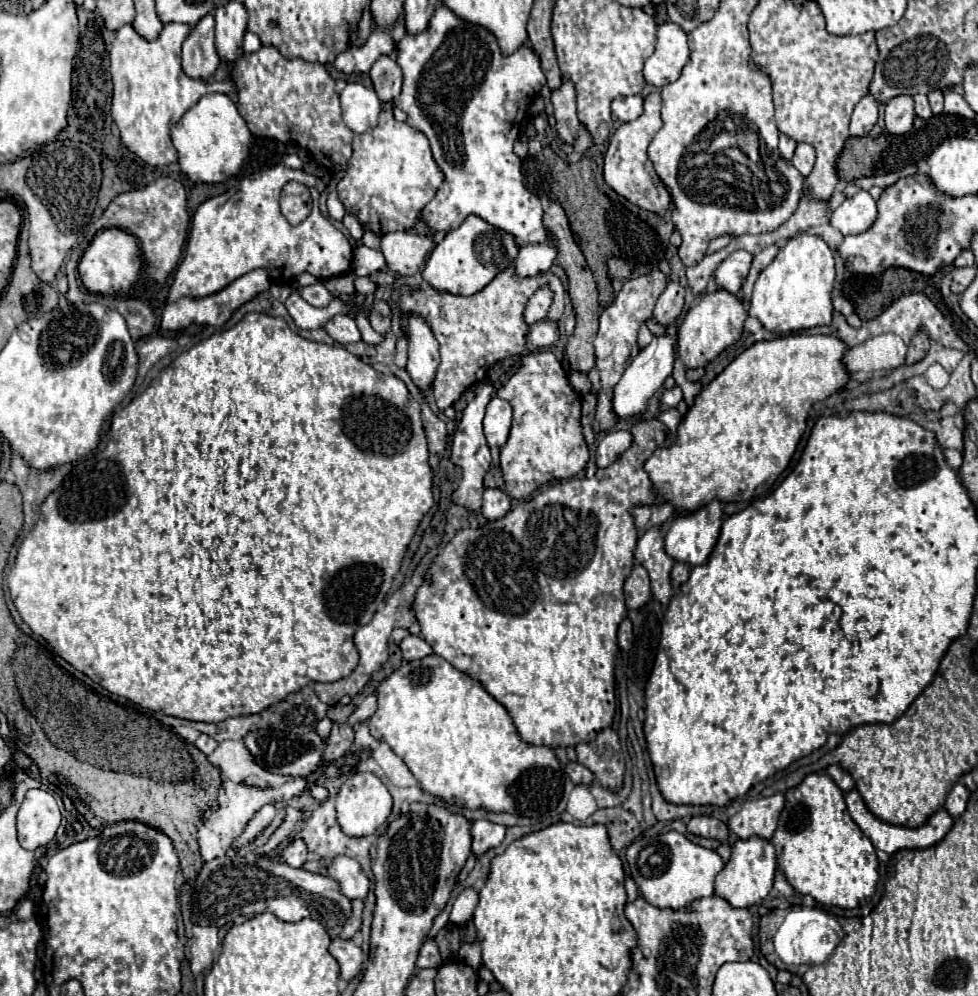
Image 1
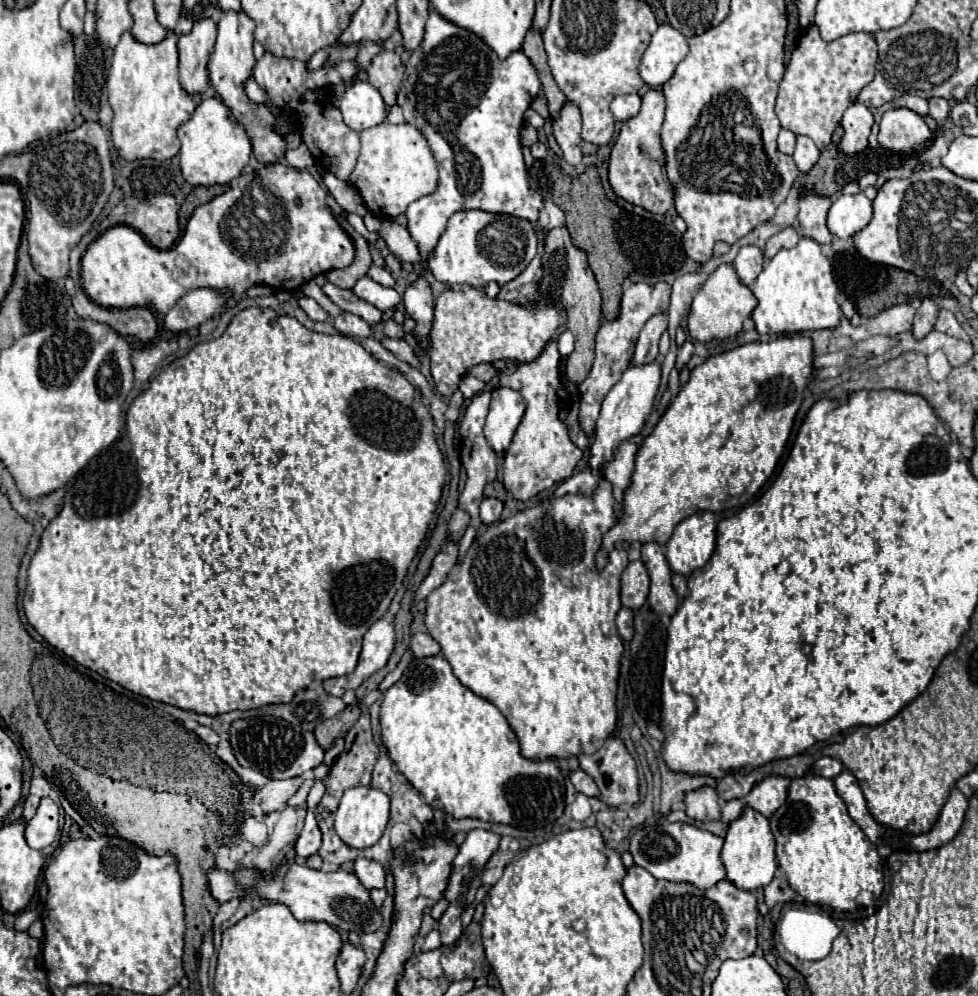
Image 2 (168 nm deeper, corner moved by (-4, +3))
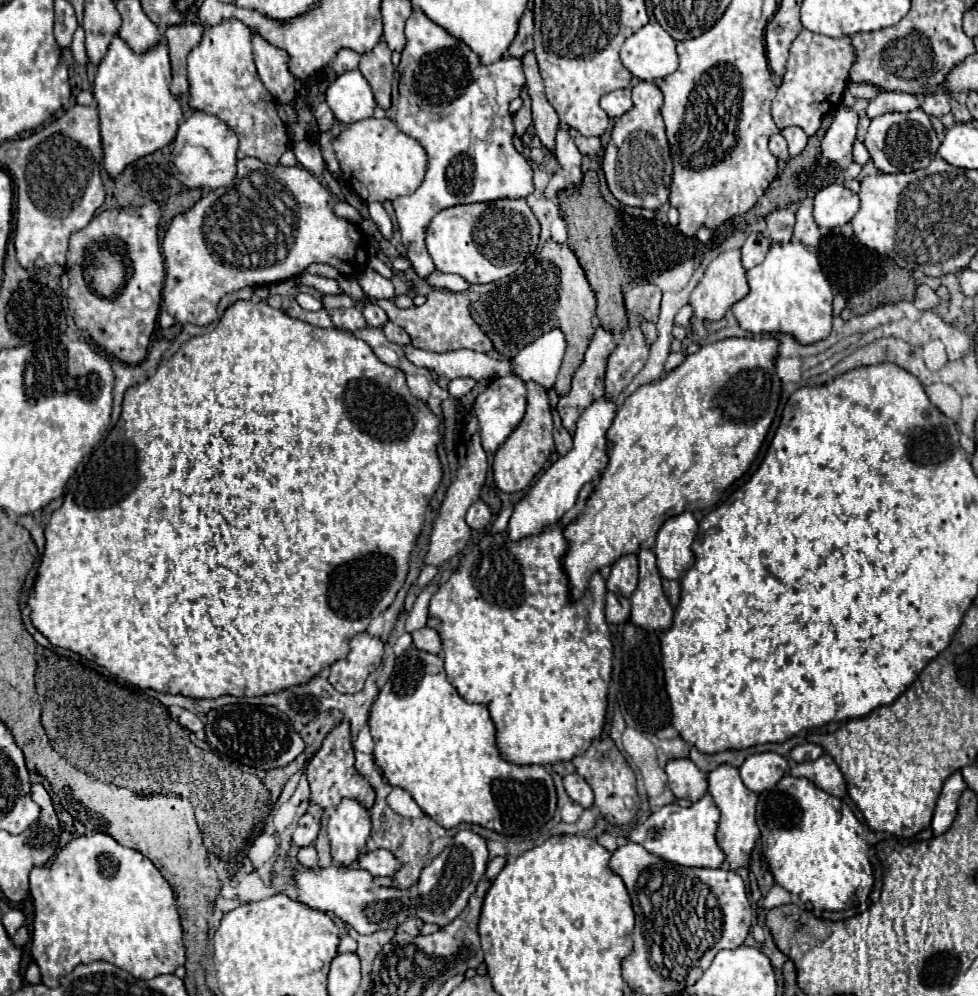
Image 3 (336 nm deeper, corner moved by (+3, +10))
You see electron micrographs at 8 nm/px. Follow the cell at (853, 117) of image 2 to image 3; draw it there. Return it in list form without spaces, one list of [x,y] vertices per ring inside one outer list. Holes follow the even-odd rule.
[[[838,107],[836,117],[822,139],[822,155],[842,169],[852,163],[852,145],[856,141],[858,115],[850,107]]]

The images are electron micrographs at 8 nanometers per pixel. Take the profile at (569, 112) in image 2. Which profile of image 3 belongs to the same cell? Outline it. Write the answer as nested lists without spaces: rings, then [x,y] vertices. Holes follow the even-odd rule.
[[[560,125],[558,133],[556,133],[556,147],[554,147],[554,155],[558,159],[558,163],[570,171],[572,181],[582,181],[582,173],[580,173],[580,161],[582,155],[574,145],[574,139],[568,133],[568,125]]]

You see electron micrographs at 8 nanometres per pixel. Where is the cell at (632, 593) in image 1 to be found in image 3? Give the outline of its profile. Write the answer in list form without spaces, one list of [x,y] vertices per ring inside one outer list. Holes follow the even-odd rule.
[[[624,555],[612,565],[606,587],[612,593],[620,593],[622,597],[630,597],[634,593],[634,589],[638,587],[638,559],[636,559],[636,555]]]

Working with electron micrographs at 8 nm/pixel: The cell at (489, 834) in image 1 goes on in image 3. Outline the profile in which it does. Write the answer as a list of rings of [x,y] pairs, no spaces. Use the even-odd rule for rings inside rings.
[[[462,829],[452,837],[450,845],[426,869],[422,869],[418,883],[408,891],[376,887],[372,875],[364,869],[330,865],[326,869],[292,869],[290,877],[296,883],[298,891],[292,899],[322,913],[334,913],[358,933],[392,929],[402,925],[410,917],[420,917],[426,923],[436,923],[438,927],[444,927],[464,911],[468,897],[474,893],[478,881],[486,871],[486,863],[486,839],[470,829]]]

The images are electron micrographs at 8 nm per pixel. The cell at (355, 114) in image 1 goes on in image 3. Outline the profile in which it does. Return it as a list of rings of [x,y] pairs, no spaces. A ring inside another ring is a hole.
[[[358,69],[338,75],[326,91],[326,101],[334,117],[346,125],[372,117],[376,109],[374,93]]]

